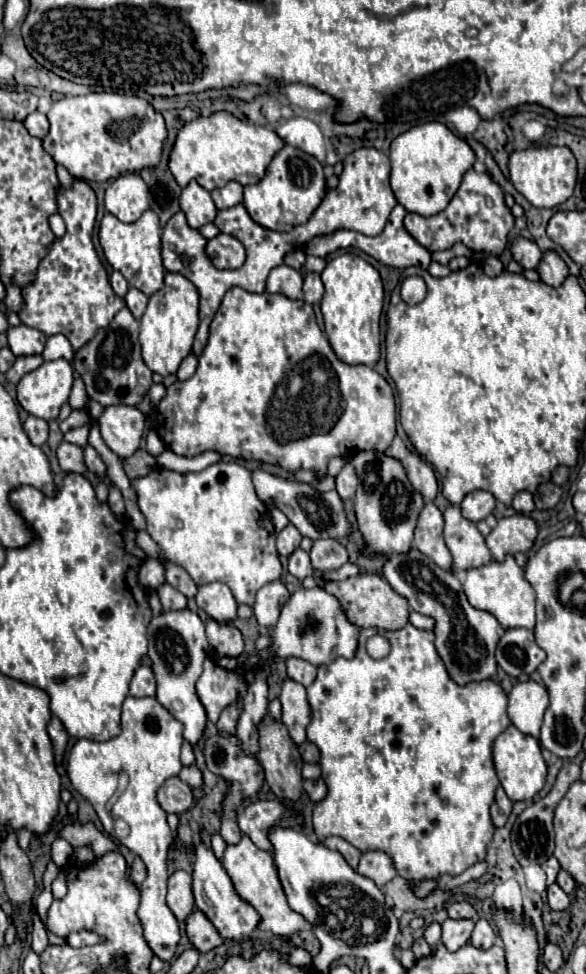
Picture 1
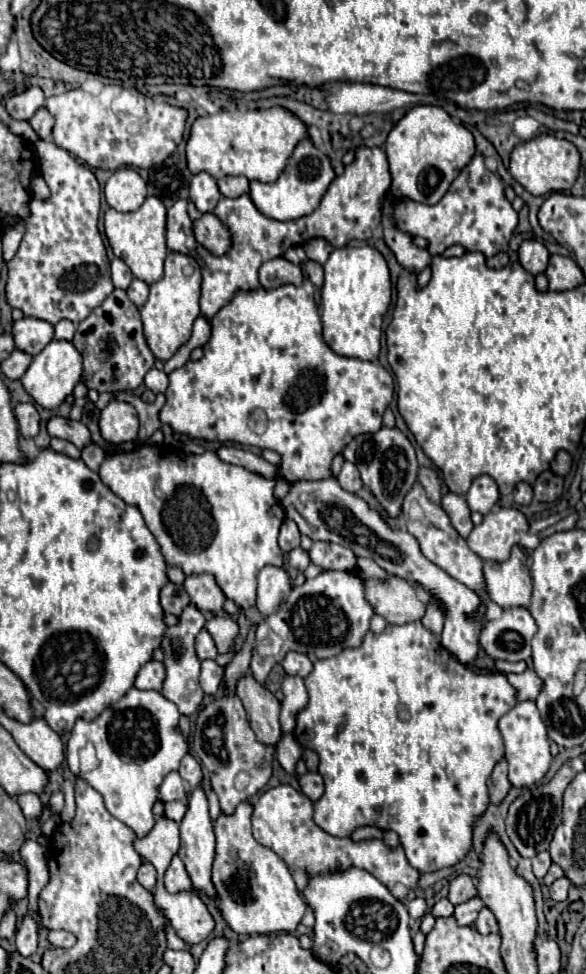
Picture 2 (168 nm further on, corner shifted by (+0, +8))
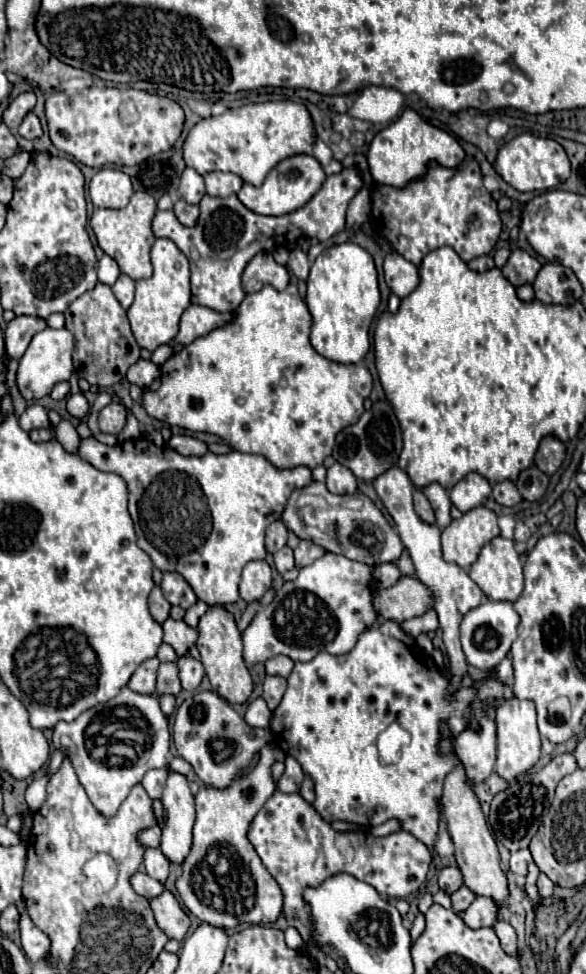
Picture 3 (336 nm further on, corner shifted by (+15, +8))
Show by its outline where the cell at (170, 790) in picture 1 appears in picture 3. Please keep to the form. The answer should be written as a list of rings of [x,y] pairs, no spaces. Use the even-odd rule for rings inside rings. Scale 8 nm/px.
[[[163,767],[163,769],[151,769],[145,773],[141,785],[145,787],[147,795],[151,799],[161,799],[161,793],[165,789],[165,781],[167,781],[167,775],[169,775],[169,769]]]

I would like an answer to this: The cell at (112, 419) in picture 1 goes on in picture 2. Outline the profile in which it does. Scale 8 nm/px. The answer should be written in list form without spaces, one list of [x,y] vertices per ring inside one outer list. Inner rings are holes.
[[[110,401],[100,413],[100,431],[106,443],[134,441],[138,435],[138,413],[130,403]]]

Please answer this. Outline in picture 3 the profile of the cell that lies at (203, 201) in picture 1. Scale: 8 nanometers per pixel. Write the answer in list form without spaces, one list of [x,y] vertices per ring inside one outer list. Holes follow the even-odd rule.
[[[185,169],[183,175],[181,175],[181,183],[179,183],[179,195],[185,203],[189,205],[199,205],[199,201],[203,199],[205,195],[205,183],[203,183],[203,177],[193,171],[193,169]]]

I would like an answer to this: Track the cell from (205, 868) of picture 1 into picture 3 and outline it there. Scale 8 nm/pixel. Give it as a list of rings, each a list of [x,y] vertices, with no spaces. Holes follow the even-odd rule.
[[[169,773],[161,803],[165,811],[161,851],[171,863],[181,865],[191,851],[195,825],[195,801],[183,775]]]

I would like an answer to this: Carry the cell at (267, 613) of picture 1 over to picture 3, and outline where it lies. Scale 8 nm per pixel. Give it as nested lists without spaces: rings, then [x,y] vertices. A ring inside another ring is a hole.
[[[251,561],[243,569],[239,593],[241,599],[251,603],[251,601],[261,601],[267,589],[271,587],[271,567],[267,561]]]

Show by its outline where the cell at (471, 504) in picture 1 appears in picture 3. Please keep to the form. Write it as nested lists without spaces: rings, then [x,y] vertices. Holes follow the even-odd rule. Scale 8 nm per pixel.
[[[469,473],[449,491],[449,497],[451,497],[451,503],[461,513],[467,513],[473,507],[479,507],[489,493],[491,493],[489,481],[477,473]]]

